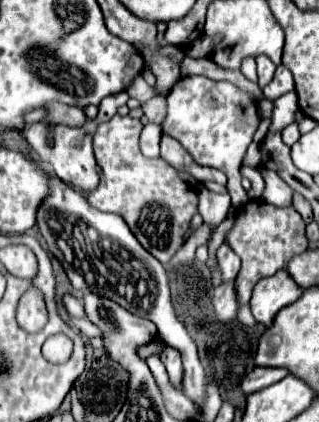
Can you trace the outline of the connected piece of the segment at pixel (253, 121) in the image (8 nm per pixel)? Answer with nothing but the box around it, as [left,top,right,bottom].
[162,75,260,209]

